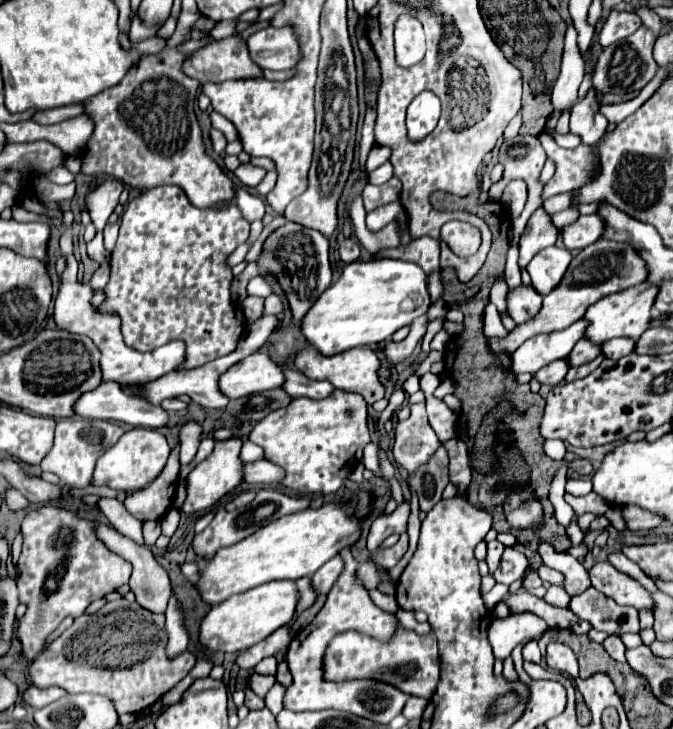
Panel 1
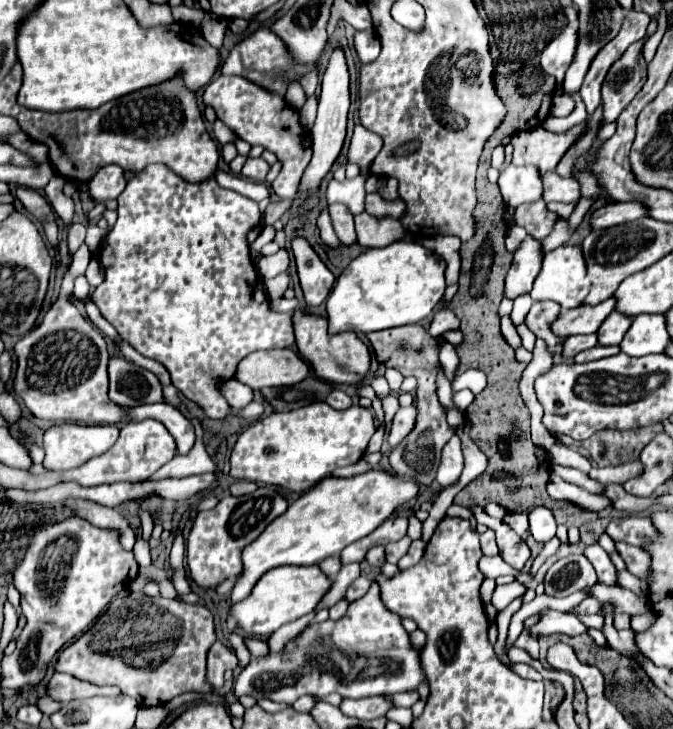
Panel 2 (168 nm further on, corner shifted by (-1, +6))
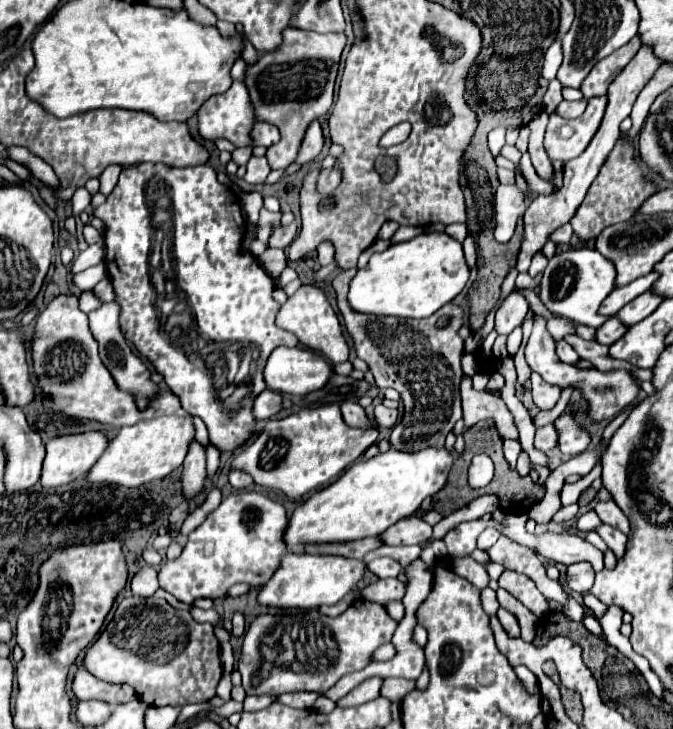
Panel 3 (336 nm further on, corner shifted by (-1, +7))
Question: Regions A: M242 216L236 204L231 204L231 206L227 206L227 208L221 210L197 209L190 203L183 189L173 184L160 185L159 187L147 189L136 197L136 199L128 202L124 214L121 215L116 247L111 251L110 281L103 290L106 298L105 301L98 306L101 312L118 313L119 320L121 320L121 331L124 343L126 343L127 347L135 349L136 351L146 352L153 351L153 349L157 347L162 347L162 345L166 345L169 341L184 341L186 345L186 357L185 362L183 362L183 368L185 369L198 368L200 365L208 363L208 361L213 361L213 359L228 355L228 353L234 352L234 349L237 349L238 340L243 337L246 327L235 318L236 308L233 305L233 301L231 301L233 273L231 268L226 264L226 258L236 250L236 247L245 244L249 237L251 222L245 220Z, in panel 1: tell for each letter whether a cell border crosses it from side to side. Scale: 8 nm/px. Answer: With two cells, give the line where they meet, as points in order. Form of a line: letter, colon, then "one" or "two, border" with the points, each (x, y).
A: one

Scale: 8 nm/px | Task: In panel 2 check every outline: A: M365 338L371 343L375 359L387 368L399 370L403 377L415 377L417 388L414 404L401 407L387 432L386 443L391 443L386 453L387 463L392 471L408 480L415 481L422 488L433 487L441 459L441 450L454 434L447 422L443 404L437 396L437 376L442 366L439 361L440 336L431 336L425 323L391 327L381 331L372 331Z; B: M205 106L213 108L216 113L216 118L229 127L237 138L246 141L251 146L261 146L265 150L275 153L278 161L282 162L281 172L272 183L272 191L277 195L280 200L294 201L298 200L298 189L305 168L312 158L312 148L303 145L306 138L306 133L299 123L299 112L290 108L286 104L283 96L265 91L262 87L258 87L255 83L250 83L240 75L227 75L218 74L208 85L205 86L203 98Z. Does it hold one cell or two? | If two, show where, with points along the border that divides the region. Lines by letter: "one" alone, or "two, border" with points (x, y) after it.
A: two, border (414, 404), (417, 414), (412, 428), (404, 438), (389, 449)
B: one

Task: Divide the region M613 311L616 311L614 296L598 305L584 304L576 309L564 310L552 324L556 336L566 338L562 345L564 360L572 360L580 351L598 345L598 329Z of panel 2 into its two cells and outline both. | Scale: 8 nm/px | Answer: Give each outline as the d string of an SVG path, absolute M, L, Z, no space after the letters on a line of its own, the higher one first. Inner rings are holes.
M616 298L598 303L598 305L584 304L576 309L564 310L552 324L552 331L559 338L568 338L573 335L587 335L598 332L603 321L616 311Z
M597 332L587 335L570 336L566 338L566 342L562 345L564 360L572 360L580 351L593 348L596 345L598 345Z

